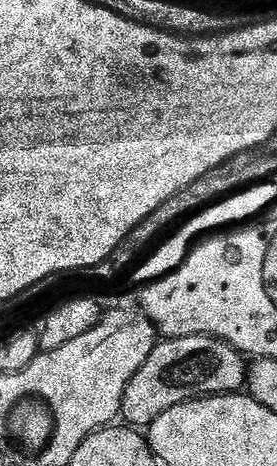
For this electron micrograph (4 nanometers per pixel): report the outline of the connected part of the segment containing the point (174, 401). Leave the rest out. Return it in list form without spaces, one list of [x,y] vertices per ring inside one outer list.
[[[192,335],[182,339],[165,339],[147,357],[147,361],[131,377],[123,393],[120,418],[134,429],[148,429],[167,409],[192,399],[202,399],[208,395],[232,395],[240,392],[247,383],[247,359],[237,348],[223,339],[212,339],[209,335]]]

